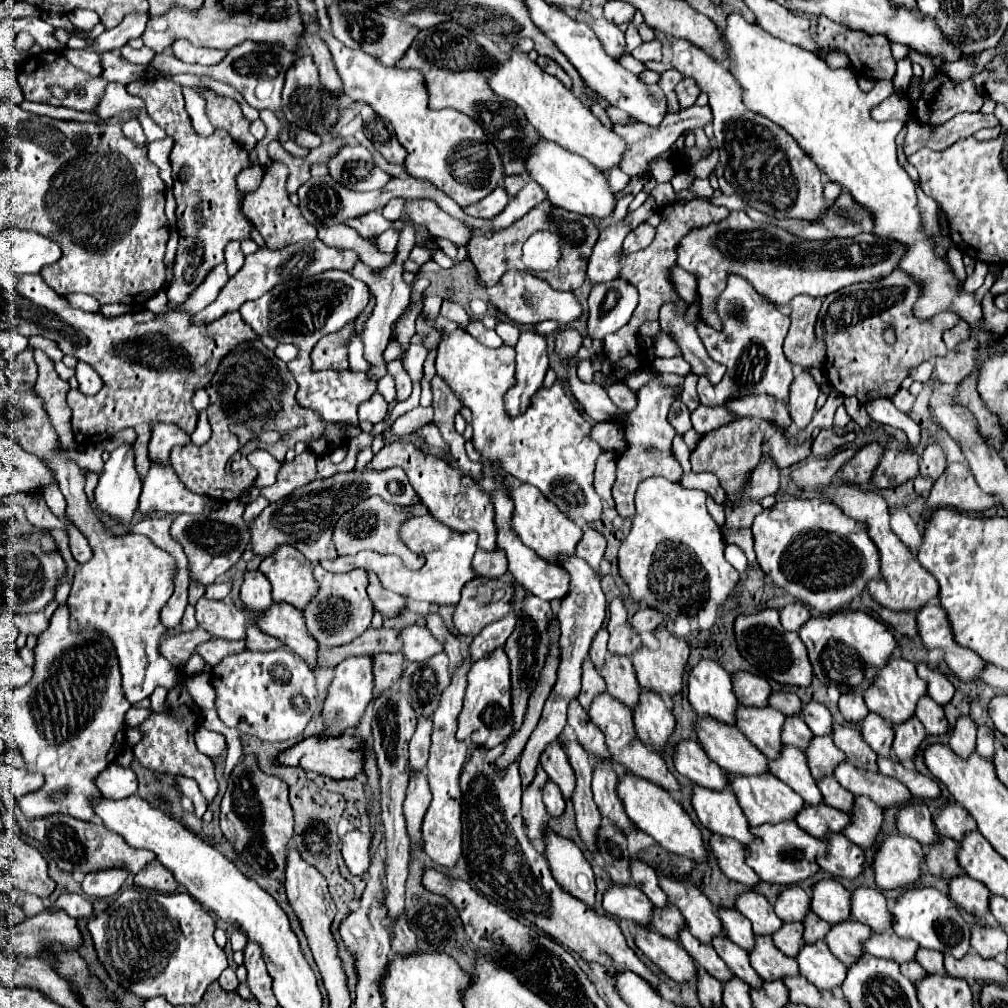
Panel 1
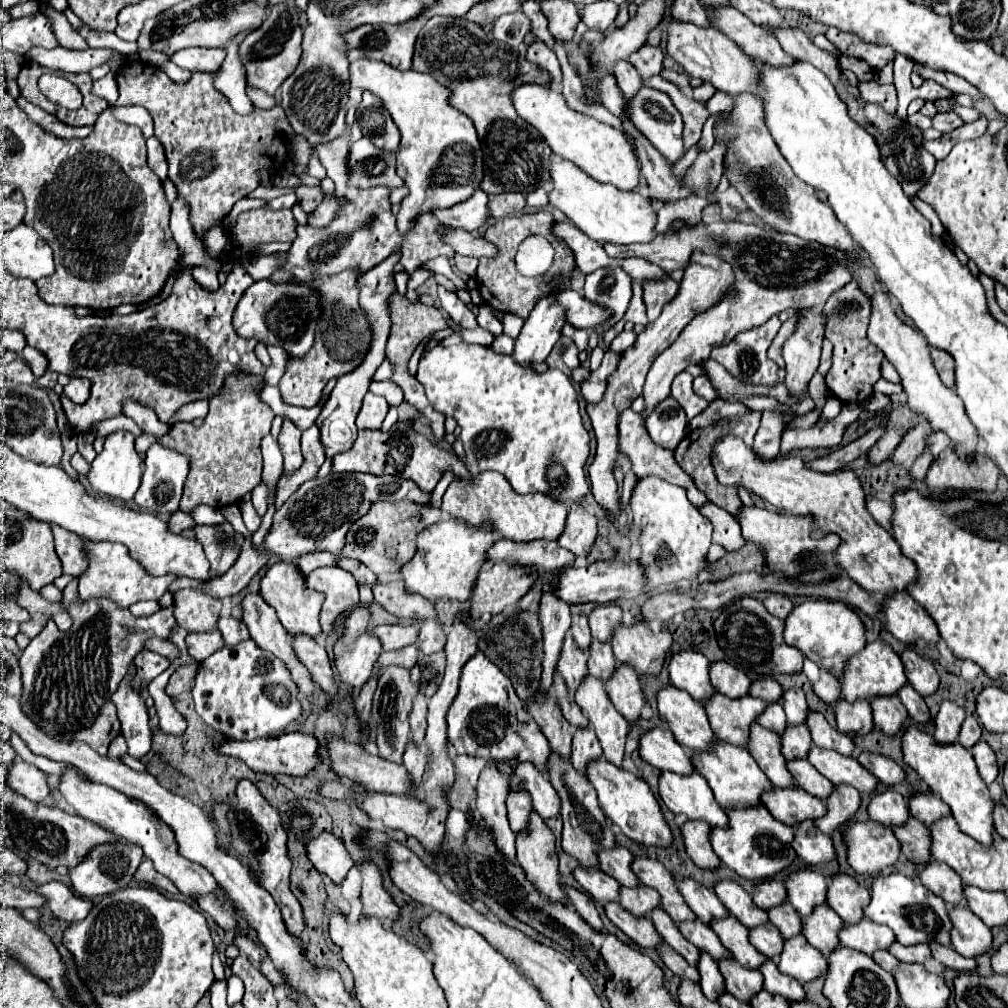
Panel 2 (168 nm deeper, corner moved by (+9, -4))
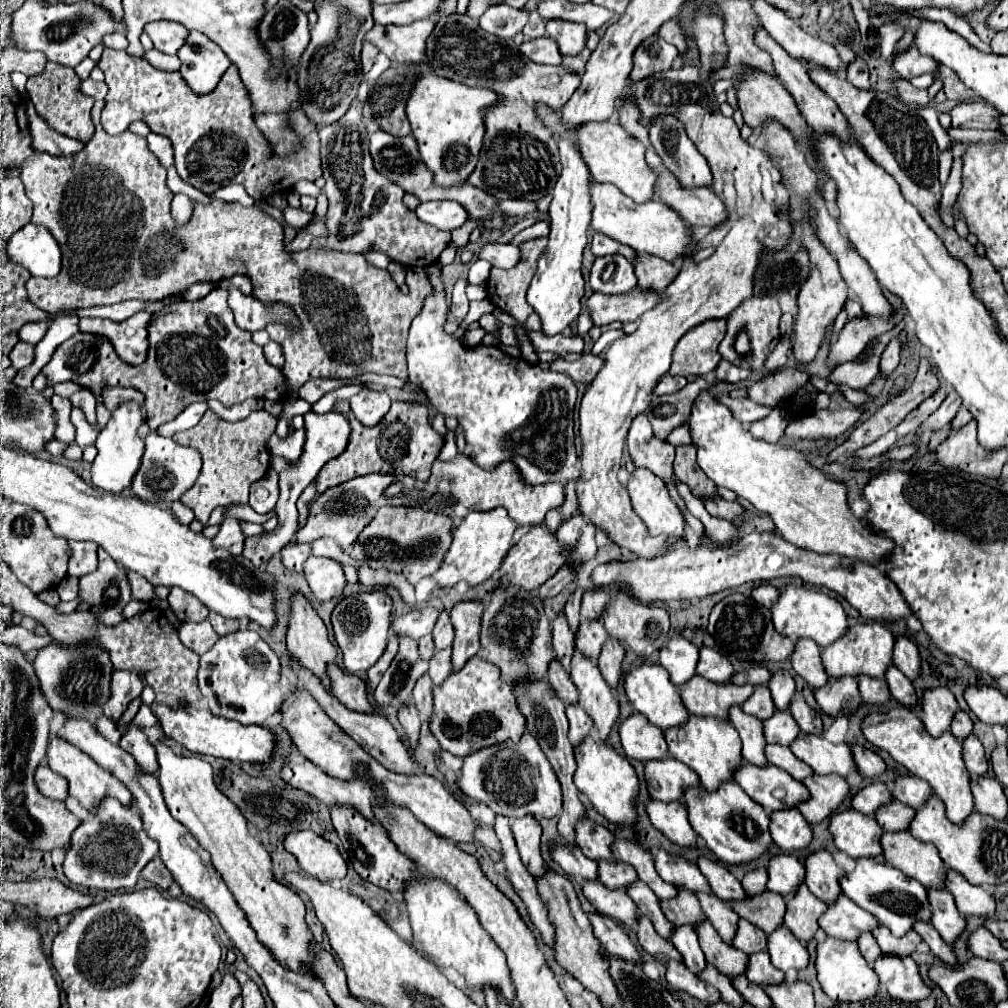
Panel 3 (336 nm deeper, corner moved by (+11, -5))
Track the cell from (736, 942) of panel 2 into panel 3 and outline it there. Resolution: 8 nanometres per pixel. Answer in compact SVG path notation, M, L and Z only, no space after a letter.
M700 893L696 895L700 899L702 911L706 913L706 917L710 919L712 927L716 929L716 933L724 939L724 943L732 945L732 939L736 935L736 923L738 923L738 915L736 911L732 911L732 907L728 907L728 903L720 901L716 895L706 895Z

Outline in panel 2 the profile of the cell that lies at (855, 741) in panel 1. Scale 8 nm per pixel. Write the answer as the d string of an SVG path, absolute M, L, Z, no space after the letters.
M808 712L806 716L806 726L810 728L812 734L812 742L820 748L830 748L836 750L840 754L852 754L854 750L854 742L850 736L838 732L836 728L832 728L826 718L820 712Z

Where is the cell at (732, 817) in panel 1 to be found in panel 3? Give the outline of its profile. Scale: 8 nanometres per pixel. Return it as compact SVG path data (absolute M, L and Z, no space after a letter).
M674 757L646 763L646 785L652 799L672 803L682 801L690 787L698 787L698 775Z

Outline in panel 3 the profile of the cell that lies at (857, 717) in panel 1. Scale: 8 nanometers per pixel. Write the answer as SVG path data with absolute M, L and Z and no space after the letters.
M800 639L796 643L796 649L790 657L790 663L794 671L812 687L824 687L828 683L828 675L824 671L822 659L820 659L820 647L812 639Z

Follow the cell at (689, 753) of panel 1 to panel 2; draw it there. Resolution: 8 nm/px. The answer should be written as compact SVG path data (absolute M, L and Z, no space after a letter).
M666 726L652 728L640 736L638 752L642 760L656 766L658 770L670 770L678 774L690 774L694 770L688 752L674 740Z

